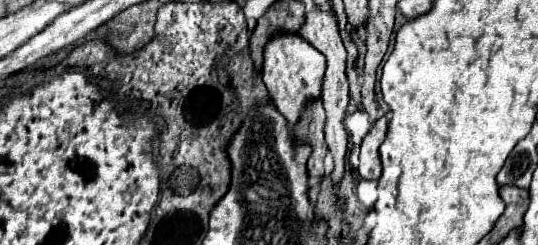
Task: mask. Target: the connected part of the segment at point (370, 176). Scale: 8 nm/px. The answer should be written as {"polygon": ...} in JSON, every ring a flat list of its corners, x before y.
{"polygon":[[382,116,380,120,376,120,372,124,370,132,364,136,364,140,360,144,360,164,358,164,358,172,366,180,376,180,382,174,382,162,380,162,378,148,382,144,382,140,386,138,386,128,388,128,388,118]]}

